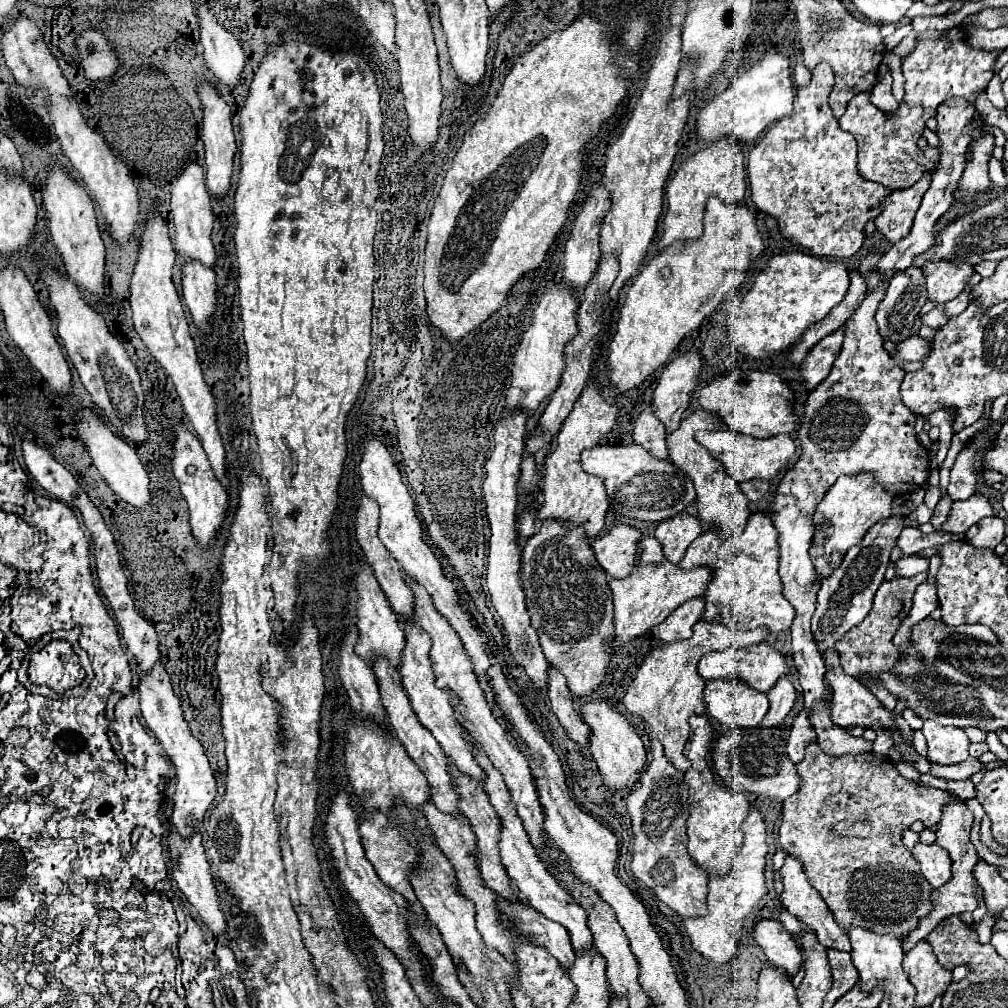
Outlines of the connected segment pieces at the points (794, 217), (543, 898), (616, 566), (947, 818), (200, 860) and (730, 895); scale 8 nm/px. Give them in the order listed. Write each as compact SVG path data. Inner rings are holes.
M820 62L812 70L810 84L796 90L792 114L788 118L780 118L780 122L774 122L764 138L752 148L748 156L748 180L756 208L778 220L780 232L786 240L806 248L812 256L850 258L862 248L866 240L866 222L874 220L882 212L880 206L892 190L856 174L856 140L852 136L844 136L838 120L830 110L828 96L832 86L834 74L828 62Z
M472 744L472 752L476 762L482 766L482 770L486 772L486 780L484 780L484 790L488 794L488 800L492 804L492 808L496 810L502 830L500 830L500 840L498 840L498 850L500 850L500 860L502 866L506 868L510 880L518 886L520 896L542 916L546 916L552 922L562 924L572 940L572 946L578 950L580 946L592 946L592 936L588 934L588 926L586 926L586 914L584 910L580 910L580 906L576 906L572 902L572 898L568 898L568 894L564 894L564 890L560 890L560 886L556 886L556 882L552 882L552 874L548 874L548 870L544 870L544 866L540 866L540 858L536 858L536 850L532 850L532 842L530 836L526 834L520 816L516 814L516 806L508 794L508 788L504 784L504 780L500 778L500 772L488 762L488 758L484 758L484 754L480 754L480 750Z
M630 526L612 528L604 538L592 542L594 556L604 572L612 578L626 578L636 558L636 542L642 534Z
M954 796L948 804L944 804L944 810L942 810L942 818L938 822L938 830L936 830L936 836L938 836L938 844L950 854L952 858L952 880L940 888L936 888L930 896L930 902L932 902L932 910L928 916L924 916L924 920L920 918L920 924L918 924L918 930L912 932L910 936L906 936L902 940L902 950L908 952L910 948L914 948L920 940L926 940L926 936L938 926L938 922L954 916L954 914L964 914L964 912L972 912L978 904L978 896L974 894L974 890L978 890L976 886L976 878L972 878L972 866L976 866L978 862L978 854L976 854L976 848L974 844L970 842L970 828L972 828L972 812L968 810L966 802L958 796Z
M168 830L168 848L170 848L170 854L174 854L174 848L178 850L178 862L176 866L172 868L172 876L178 884L178 888L186 894L188 902L198 910L200 918L204 920L204 924L214 932L214 934L222 934L226 930L226 920L224 920L224 914L220 910L220 898L218 898L218 890L214 886L214 878L212 878L212 872L210 872L210 864L206 860L206 854L204 854L204 848L202 848L202 838L200 834L192 834L190 838L184 838L178 830Z
M750 808L750 814L744 822L744 842L734 852L730 870L710 880L708 892L708 916L704 918L690 918L684 922L684 934L690 940L692 950L696 950L710 966L724 966L734 958L734 952L740 944L742 928L746 916L758 908L760 900L766 894L766 880L764 880L764 866L766 866L766 834L764 834L764 820L756 808Z

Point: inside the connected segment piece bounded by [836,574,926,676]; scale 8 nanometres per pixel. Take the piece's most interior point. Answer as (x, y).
(867, 648)

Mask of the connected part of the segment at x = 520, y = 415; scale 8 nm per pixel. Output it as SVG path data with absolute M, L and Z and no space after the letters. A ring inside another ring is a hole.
M514 410L498 418L494 430L496 448L486 462L486 480L484 480L484 500L486 500L486 514L490 522L490 554L488 554L488 572L486 572L486 586L492 596L492 604L500 614L502 626L508 636L508 650L514 660L524 668L528 678L532 680L538 692L548 690L548 662L544 652L538 644L538 634L530 626L530 616L524 604L524 592L520 586L520 550L522 542L516 534L516 508L518 508L518 478L520 478L520 462L524 452L524 434L526 434L526 418L524 410Z

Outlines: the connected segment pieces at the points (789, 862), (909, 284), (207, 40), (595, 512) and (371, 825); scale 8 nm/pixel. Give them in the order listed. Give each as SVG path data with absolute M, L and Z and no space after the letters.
M788 856L786 862L784 862L784 866L780 868L780 874L782 874L782 880L784 880L784 892L780 896L784 908L792 916L796 916L800 922L804 922L808 928L812 928L816 932L816 938L818 938L818 942L822 946L836 948L836 950L844 950L844 952L852 952L850 942L848 942L848 934L834 922L832 912L828 910L828 906L824 906L824 900L820 898L820 894L816 894L816 890L808 884L808 880L804 878L804 870L802 870L800 862Z
M910 266L906 274L896 274L886 290L886 298L878 304L874 316L880 336L894 344L910 338L916 316L924 304L926 298L922 270Z
M200 4L196 8L200 42L204 46L204 58L208 68L220 80L220 84L236 86L240 82L240 74L244 70L244 50L236 36L218 24L208 4Z
M590 382L584 388L580 400L574 404L574 410L564 420L564 428L556 436L556 448L552 450L552 454L548 454L544 462L544 482L542 482L544 504L538 510L540 522L560 520L566 530L582 526L588 540L598 536L598 532L604 526L608 500L604 494L604 482L580 470L580 452L596 446L598 440L614 428L616 416L618 416L618 408L606 404L598 394L598 384Z
M380 812L364 816L360 820L360 836L362 836L362 846L366 852L366 858L372 862L378 878L390 886L392 890L396 890L398 894L402 894L408 902L416 902L416 894L412 890L412 886L408 886L408 874L404 874L404 870L408 870L408 862L412 862L412 858L416 858L416 850L408 844L408 840L400 834L400 830Z

